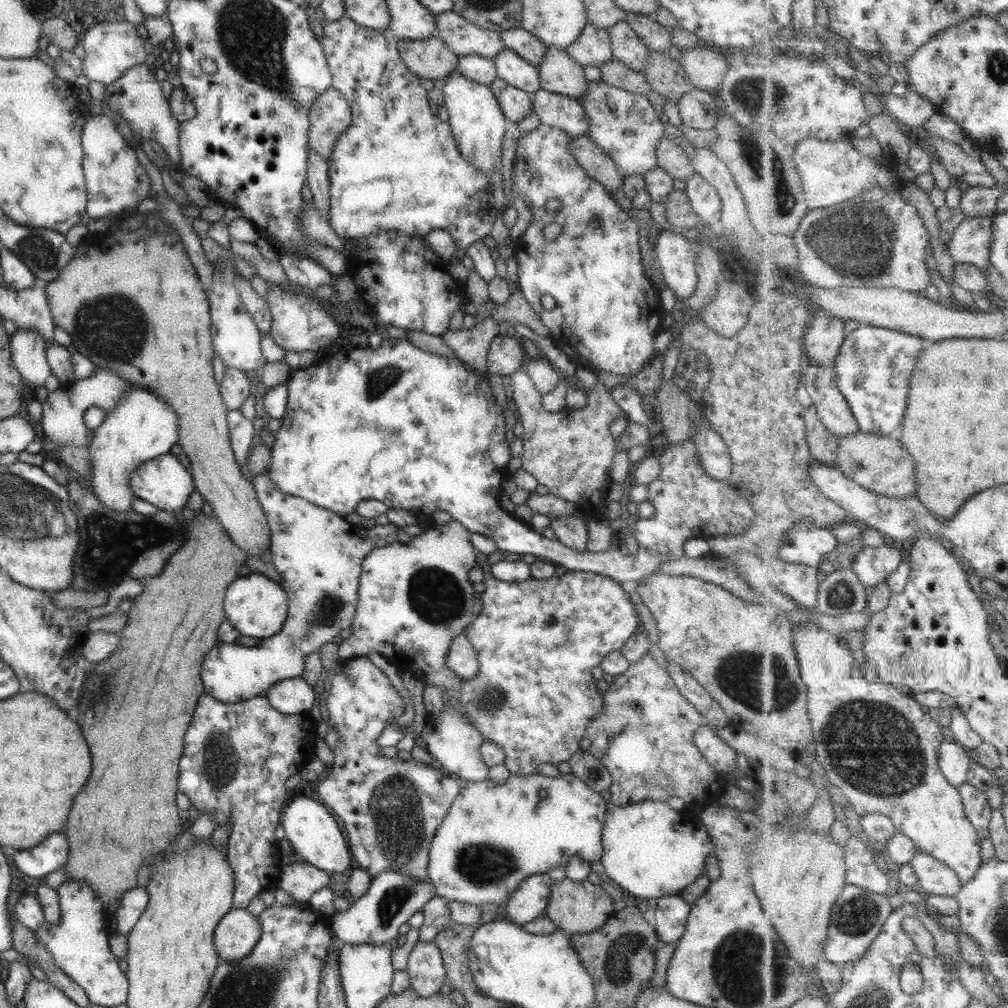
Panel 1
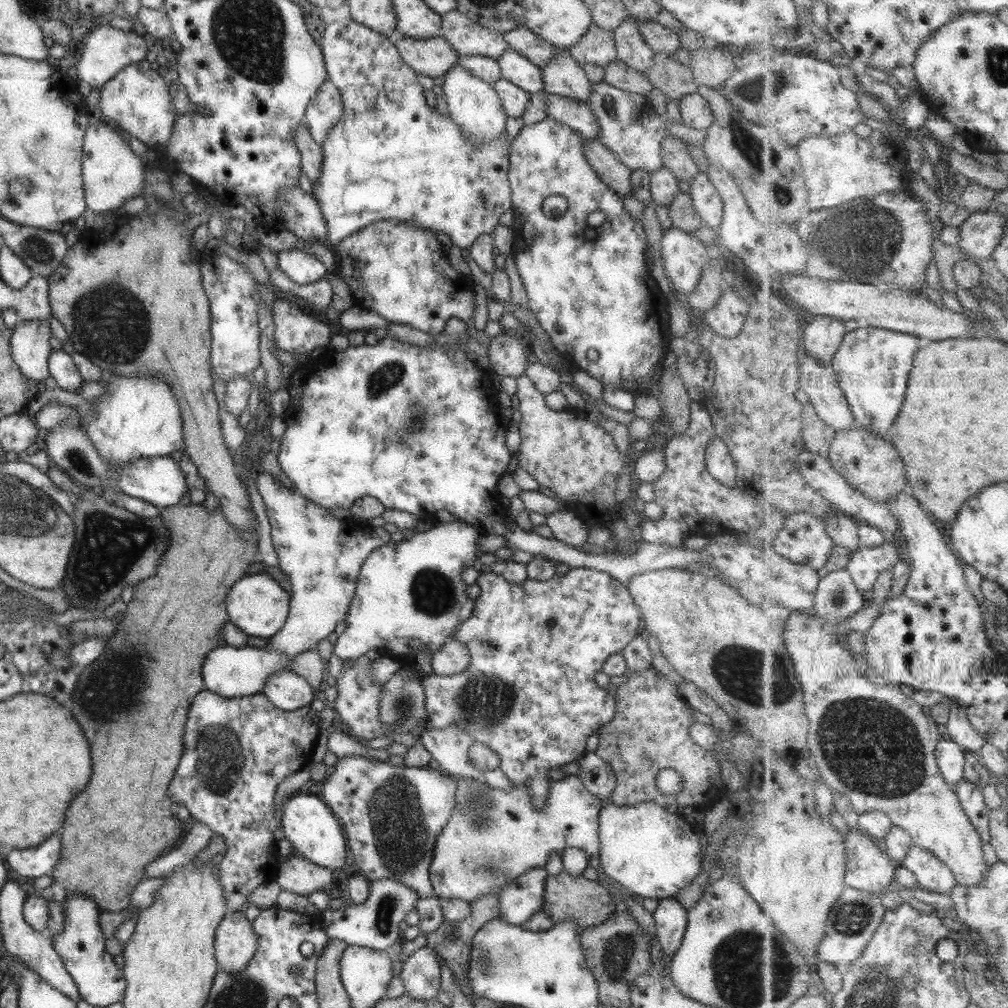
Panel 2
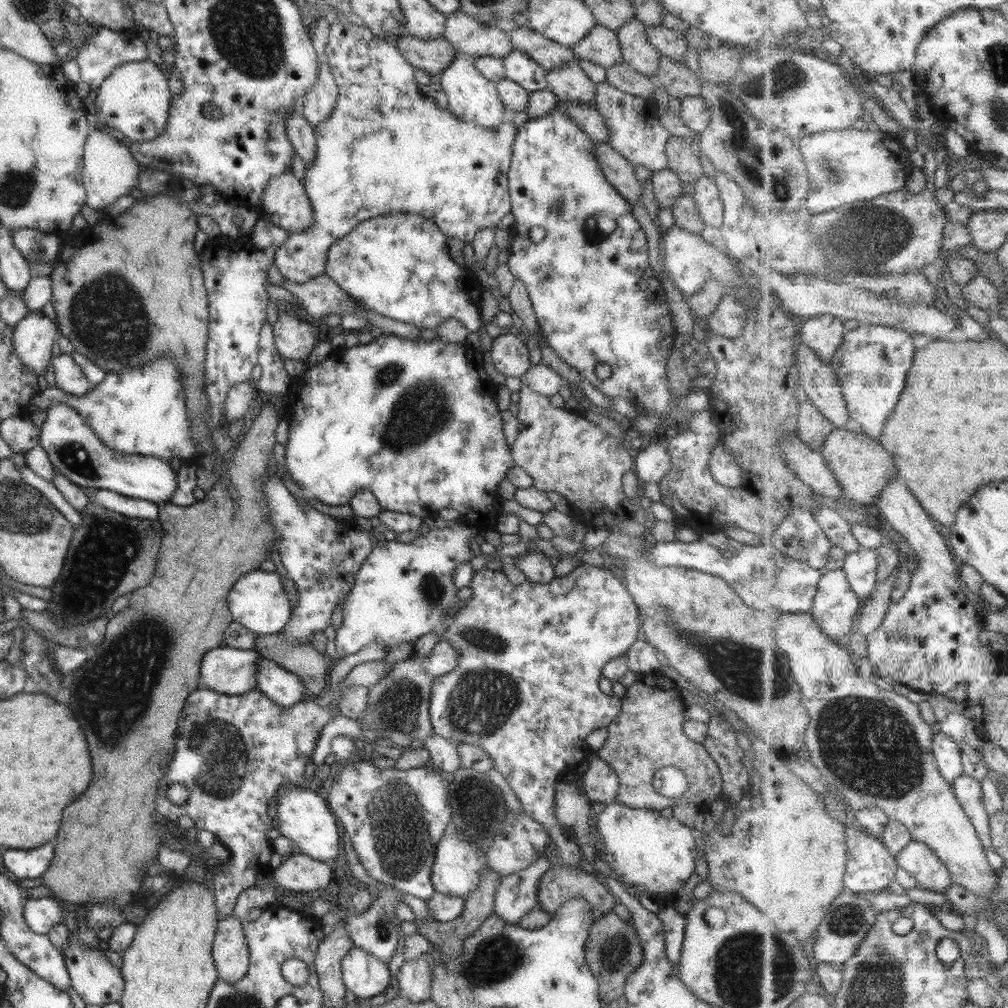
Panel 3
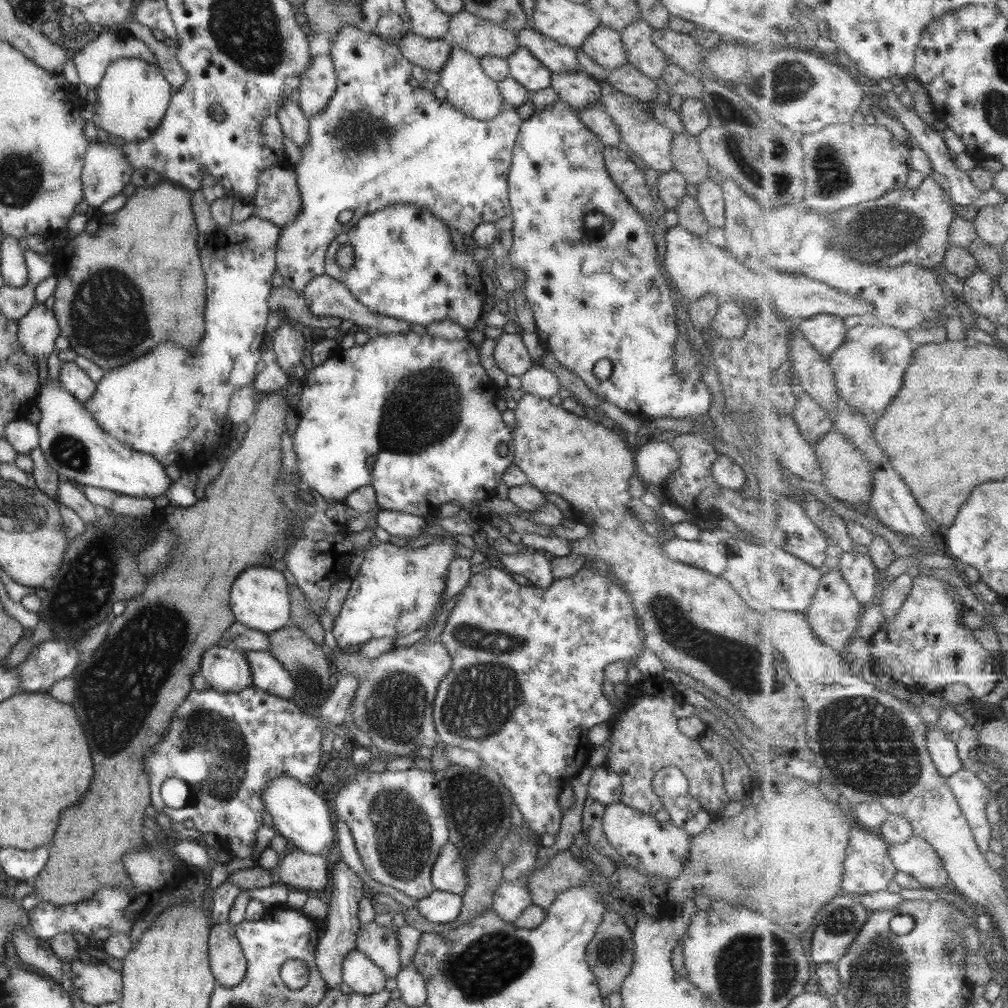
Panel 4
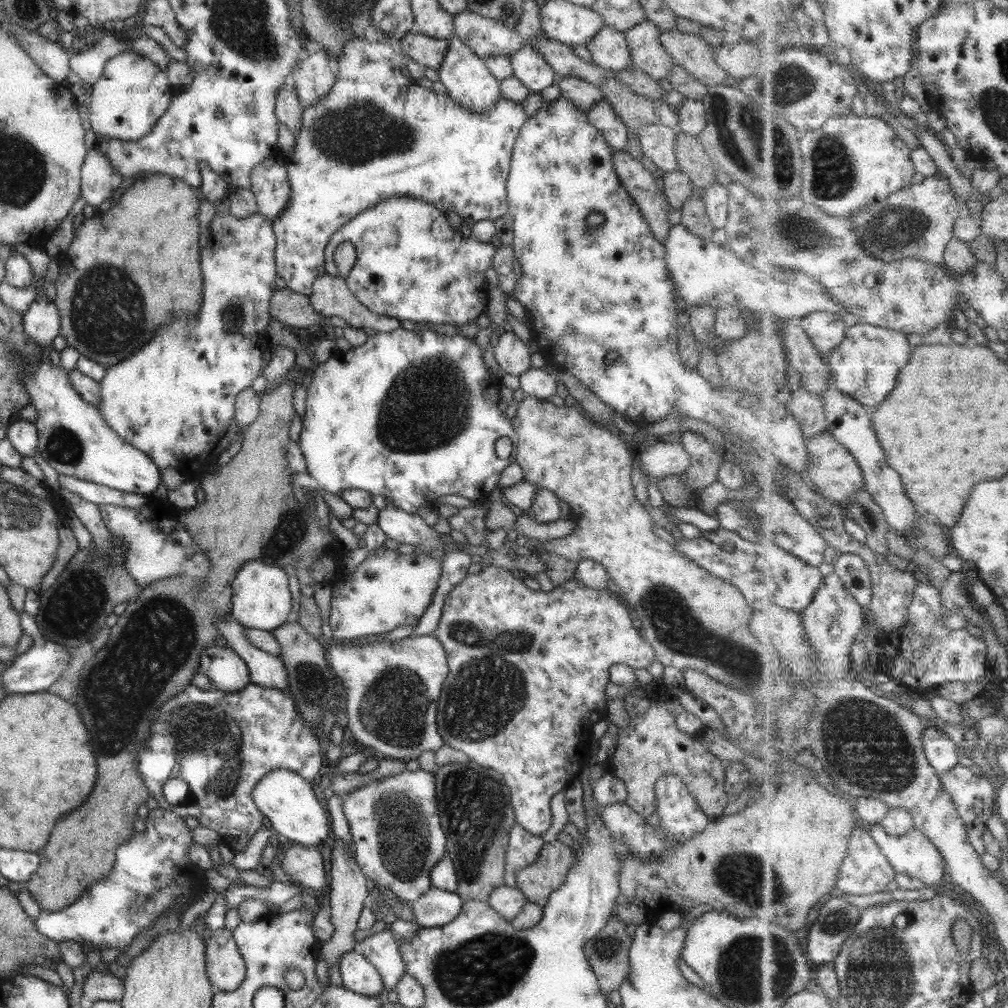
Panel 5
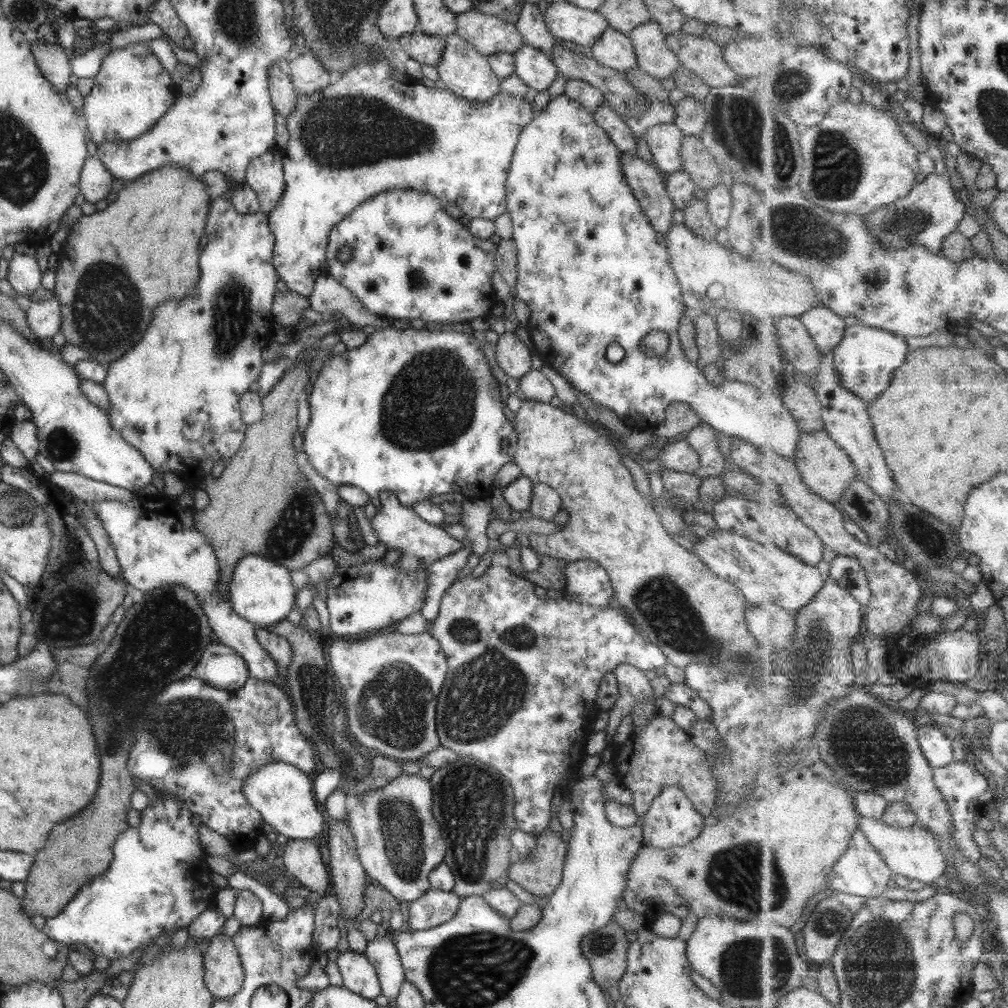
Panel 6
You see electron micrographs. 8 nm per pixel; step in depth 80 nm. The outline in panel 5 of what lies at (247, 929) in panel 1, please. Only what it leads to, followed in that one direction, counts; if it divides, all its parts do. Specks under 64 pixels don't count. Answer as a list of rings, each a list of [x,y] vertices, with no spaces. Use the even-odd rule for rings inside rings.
[[[223,926],[206,935],[204,958],[205,975],[214,992],[229,993],[241,985],[246,967],[230,930]]]

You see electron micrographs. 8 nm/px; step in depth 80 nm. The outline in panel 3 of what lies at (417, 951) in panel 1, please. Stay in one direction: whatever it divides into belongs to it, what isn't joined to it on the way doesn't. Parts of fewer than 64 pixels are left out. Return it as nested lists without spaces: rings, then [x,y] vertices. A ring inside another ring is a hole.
[[[425,954],[417,959],[405,961],[396,974],[400,995],[413,1004],[423,1002],[431,996],[431,968],[425,961]]]

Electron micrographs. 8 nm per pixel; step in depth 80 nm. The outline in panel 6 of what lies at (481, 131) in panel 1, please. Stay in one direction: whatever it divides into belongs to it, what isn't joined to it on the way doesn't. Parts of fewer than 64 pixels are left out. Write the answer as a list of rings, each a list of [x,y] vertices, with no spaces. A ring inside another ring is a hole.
[[[455,34],[444,38],[443,53],[436,68],[444,88],[450,90],[457,98],[462,98],[470,103],[488,101],[501,91],[500,79],[490,70],[486,56],[478,54],[469,42]]]

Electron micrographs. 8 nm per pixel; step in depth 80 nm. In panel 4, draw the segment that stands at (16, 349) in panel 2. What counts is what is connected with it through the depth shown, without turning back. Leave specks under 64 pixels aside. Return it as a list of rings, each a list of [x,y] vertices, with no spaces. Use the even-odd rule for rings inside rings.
[[[34,303],[16,323],[20,348],[36,362],[47,358],[55,350],[53,340],[60,335],[57,320],[54,312],[45,308],[43,303]]]

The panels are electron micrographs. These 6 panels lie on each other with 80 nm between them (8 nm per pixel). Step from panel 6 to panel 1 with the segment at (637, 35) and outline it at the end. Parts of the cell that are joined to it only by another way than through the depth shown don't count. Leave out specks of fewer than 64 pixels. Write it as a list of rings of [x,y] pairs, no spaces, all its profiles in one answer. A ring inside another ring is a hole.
[[[625,21],[617,22],[607,30],[612,60],[621,62],[630,70],[641,72],[646,66],[649,49],[634,34]]]

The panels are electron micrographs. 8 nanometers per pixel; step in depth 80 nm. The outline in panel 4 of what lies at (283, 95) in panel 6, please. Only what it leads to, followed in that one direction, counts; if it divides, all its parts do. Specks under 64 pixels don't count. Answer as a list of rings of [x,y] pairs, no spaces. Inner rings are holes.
[[[291,96],[280,104],[276,117],[283,136],[301,148],[309,139],[309,135],[307,135],[307,119],[299,108],[296,96]]]

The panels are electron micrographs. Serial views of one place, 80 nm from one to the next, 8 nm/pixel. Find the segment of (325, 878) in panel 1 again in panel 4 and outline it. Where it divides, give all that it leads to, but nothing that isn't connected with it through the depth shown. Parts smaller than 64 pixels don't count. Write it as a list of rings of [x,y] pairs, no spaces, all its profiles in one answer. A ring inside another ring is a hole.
[[[291,848],[279,864],[279,882],[291,890],[319,892],[327,884],[325,863],[323,854],[307,854]]]

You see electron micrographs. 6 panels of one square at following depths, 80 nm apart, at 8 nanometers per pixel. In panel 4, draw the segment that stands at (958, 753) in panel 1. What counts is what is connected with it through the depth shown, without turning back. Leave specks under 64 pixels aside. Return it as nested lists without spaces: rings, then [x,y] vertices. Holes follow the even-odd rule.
[[[936,726],[929,727],[927,739],[933,761],[942,775],[948,778],[964,768],[963,762],[959,759],[955,737],[951,736],[949,732]]]

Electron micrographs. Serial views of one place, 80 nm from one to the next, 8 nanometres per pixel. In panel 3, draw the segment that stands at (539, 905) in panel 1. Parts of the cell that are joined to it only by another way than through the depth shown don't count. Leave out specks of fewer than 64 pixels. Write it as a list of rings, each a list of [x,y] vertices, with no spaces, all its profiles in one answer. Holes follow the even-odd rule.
[[[543,851],[529,866],[501,878],[494,894],[494,914],[515,926],[528,910],[536,908],[537,881],[550,865]]]

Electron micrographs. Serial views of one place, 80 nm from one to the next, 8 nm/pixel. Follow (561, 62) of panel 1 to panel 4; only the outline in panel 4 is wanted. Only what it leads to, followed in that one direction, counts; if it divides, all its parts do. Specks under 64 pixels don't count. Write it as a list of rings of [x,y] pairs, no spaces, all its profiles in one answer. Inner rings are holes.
[[[583,72],[558,73],[550,76],[550,87],[555,90],[558,100],[566,102],[580,111],[600,100],[600,84]]]

